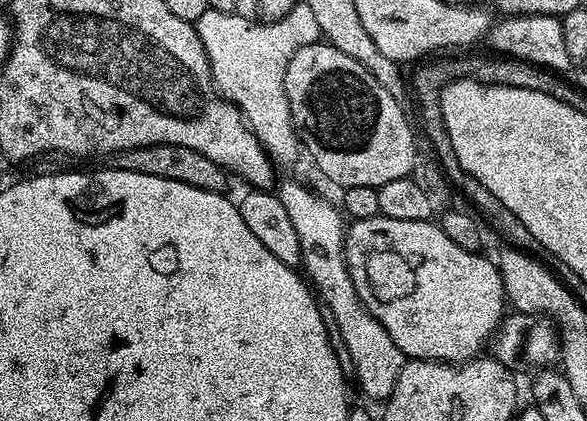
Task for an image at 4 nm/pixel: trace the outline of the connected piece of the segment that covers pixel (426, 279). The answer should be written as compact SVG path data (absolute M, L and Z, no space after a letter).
M382 216L369 220L354 220L346 227L343 235L343 254L347 257L347 271L353 280L353 288L357 290L361 304L382 324L385 332L389 332L389 336L393 336L393 344L397 344L397 348L401 348L401 352L408 359L452 364L470 362L482 351L479 350L482 346L484 349L490 343L491 334L499 327L499 323L505 317L502 276L499 275L497 268L493 266L484 253L466 250L460 248L457 244L453 244L453 240L449 240L449 236L445 236L445 232L441 232L441 228L434 221L393 220Z

